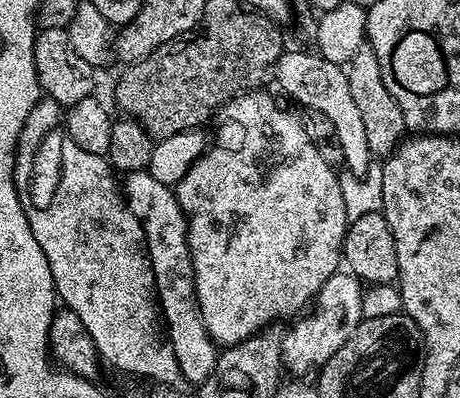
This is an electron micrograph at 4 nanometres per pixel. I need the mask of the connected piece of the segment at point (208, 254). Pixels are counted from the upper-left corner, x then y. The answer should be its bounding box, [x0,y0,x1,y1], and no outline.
[174,88,350,347]

